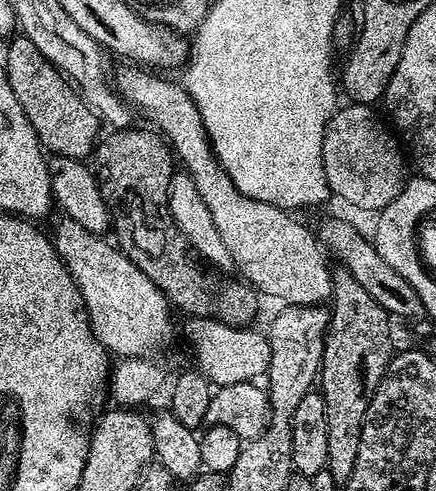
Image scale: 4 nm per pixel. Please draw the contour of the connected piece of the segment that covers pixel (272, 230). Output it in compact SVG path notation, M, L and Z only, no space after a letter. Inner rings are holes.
M123 65L119 72L114 72L113 83L124 103L130 105L138 114L143 114L149 119L158 134L169 144L172 152L178 157L186 172L191 175L201 198L205 201L206 208L213 215L213 222L225 241L235 262L235 270L246 282L255 288L256 292L268 295L271 299L280 299L280 304L293 307L314 307L323 305L331 298L331 277L333 267L329 262L328 252L315 235L292 212L282 211L279 207L265 205L265 201L253 201L253 197L245 197L233 185L229 173L220 165L211 142L207 136L205 125L201 121L201 113L197 105L189 97L187 90L178 82L170 83L170 78L156 73L151 69L140 69L135 65Z

